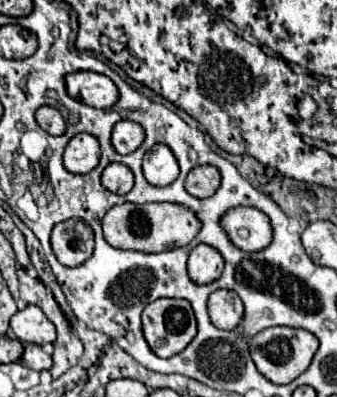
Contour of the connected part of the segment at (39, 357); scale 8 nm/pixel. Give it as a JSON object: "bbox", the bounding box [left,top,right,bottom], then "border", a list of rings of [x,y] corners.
{"bbox":[23,343,53,371],"border":[[[25,343],[25,353],[23,353],[23,359],[27,361],[27,365],[35,371],[43,371],[43,369],[51,369],[53,367],[53,357],[49,353],[43,351],[41,345],[35,345],[35,343]]]}

